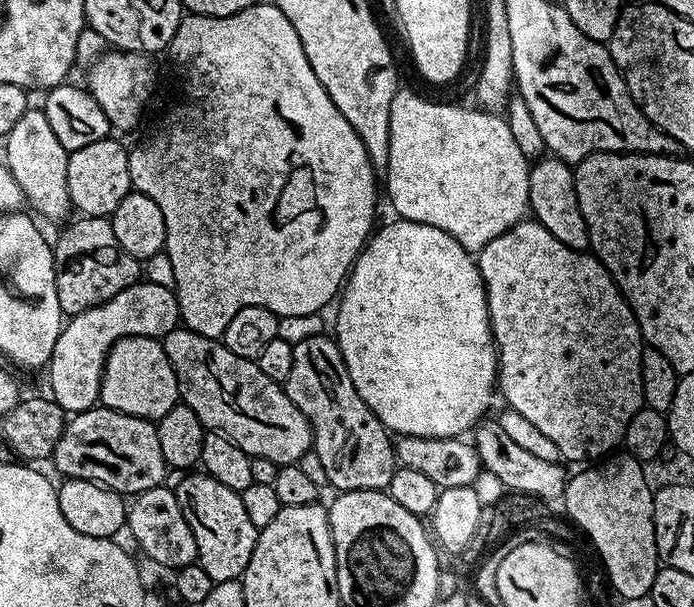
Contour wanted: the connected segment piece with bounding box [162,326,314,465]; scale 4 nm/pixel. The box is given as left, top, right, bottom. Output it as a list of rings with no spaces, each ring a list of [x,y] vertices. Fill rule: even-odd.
[[[177,326],[162,338],[164,353],[172,364],[176,380],[180,384],[180,395],[183,403],[198,414],[205,429],[223,432],[229,436],[247,456],[270,458],[276,464],[295,464],[313,451],[314,435],[308,420],[290,402],[287,392],[279,384],[275,384],[266,374],[262,374],[259,363],[255,359],[240,357],[232,353],[219,339],[211,336],[200,336],[187,326]]]

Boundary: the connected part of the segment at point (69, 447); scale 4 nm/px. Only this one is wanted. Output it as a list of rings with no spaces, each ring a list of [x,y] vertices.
[[[93,406],[88,410],[75,413],[65,423],[62,438],[52,455],[57,470],[63,477],[75,480],[90,480],[123,496],[136,496],[147,489],[159,487],[168,474],[162,448],[159,445],[156,424],[141,416],[126,415],[112,408]]]

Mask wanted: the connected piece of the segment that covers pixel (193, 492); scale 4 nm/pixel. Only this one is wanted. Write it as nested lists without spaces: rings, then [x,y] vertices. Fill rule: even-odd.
[[[199,475],[186,477],[174,488],[178,506],[182,506],[182,514],[194,534],[198,562],[214,582],[240,580],[254,554],[258,529],[246,514],[240,493],[222,486],[212,476]]]

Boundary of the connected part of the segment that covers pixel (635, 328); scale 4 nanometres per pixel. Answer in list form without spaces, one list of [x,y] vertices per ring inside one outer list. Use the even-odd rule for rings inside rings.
[[[525,218],[516,224],[509,230],[509,232],[502,233],[498,238],[494,238],[494,242],[490,242],[483,248],[478,254],[478,263],[480,266],[480,277],[484,280],[484,287],[488,294],[488,316],[492,319],[492,339],[496,346],[498,353],[498,388],[502,393],[504,392],[504,400],[511,411],[522,414],[522,418],[527,418],[530,422],[534,422],[534,426],[538,426],[538,430],[542,430],[542,434],[546,434],[546,438],[550,438],[550,442],[554,442],[554,446],[558,446],[560,456],[565,460],[588,460],[584,462],[596,462],[601,458],[607,457],[608,452],[615,444],[619,445],[624,439],[624,433],[628,431],[628,421],[640,411],[642,407],[642,393],[640,391],[640,354],[642,351],[642,337],[640,335],[640,323],[636,321],[636,316],[632,312],[631,306],[628,301],[625,300],[623,292],[616,286],[615,280],[608,274],[608,269],[596,259],[595,255],[589,254],[587,251],[580,251],[578,249],[570,249],[559,241],[558,238],[554,238],[553,234],[550,234],[546,230],[546,226],[539,224],[535,219]]]

